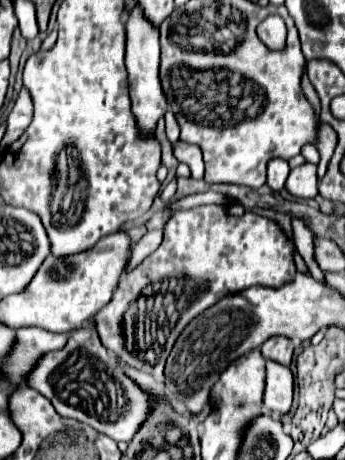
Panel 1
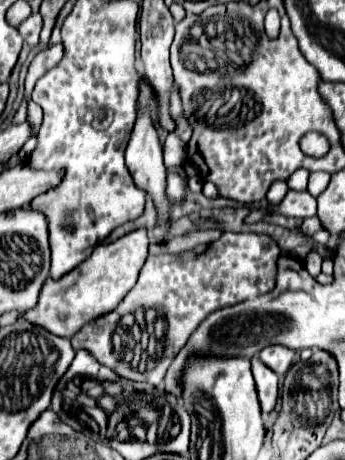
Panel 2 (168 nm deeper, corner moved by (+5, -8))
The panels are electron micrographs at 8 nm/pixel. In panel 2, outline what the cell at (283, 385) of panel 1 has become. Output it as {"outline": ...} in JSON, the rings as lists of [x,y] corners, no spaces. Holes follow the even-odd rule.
{"outline":[[[257,356],[251,358],[251,370],[253,370],[253,378],[257,384],[257,392],[259,392],[261,412],[271,414],[277,406],[277,400],[279,400],[279,378]]]}

